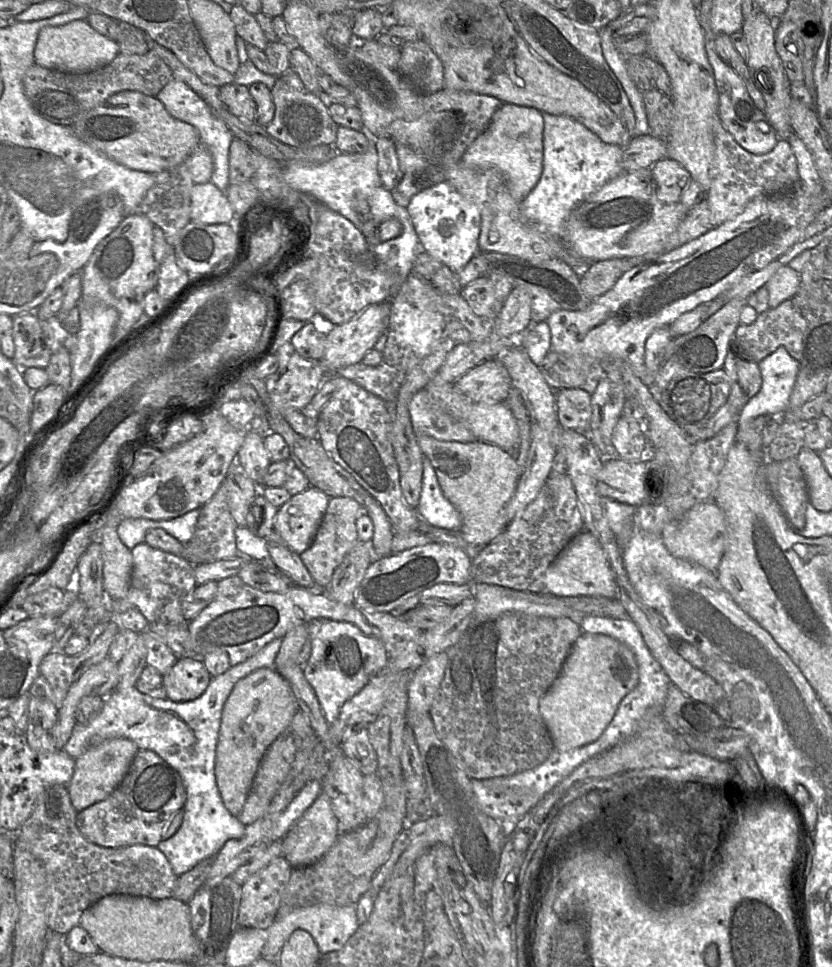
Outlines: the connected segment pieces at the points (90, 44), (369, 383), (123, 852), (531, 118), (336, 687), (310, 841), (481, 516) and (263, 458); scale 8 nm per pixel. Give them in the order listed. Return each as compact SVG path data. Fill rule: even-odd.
M75 20L61 26L40 30L34 49L35 63L68 73L86 73L108 65L120 53L116 42L103 36L85 20Z
M359 362L340 368L337 374L354 381L385 403L392 403L396 397L397 387L393 371L384 362L376 366Z
M52 784L37 797L34 810L25 823L15 832L38 857L46 872L45 916L50 931L66 935L73 927L80 925L83 912L98 900L109 895L131 895L163 900L172 898L178 876L171 864L157 848L147 845L130 845L121 848L107 848L88 841L76 825L77 811L71 803L67 786Z
M503 103L493 114L487 128L469 145L462 162L478 170L498 170L512 196L522 200L537 185L543 171L542 114L536 108Z
M317 619L309 623L309 635L311 653L303 673L330 725L338 719L343 704L383 670L388 655L380 639L362 633L358 627L348 622Z
M321 793L315 802L295 821L281 840L270 843L266 849L240 866L232 874L232 878L237 884L242 885L249 877L278 857L285 858L292 868L309 866L316 863L324 857L334 844L338 835L338 823L339 820L330 800L324 793Z
M414 433L423 455L430 460L436 472L444 496L461 514L462 524L459 532L464 540L480 549L491 543L509 525L501 510L515 494L521 475L514 459L506 451L491 443L440 441L425 434Z
M247 428L244 442L237 456L240 458L242 468L246 475L257 484L260 489L260 483L271 462L263 436Z

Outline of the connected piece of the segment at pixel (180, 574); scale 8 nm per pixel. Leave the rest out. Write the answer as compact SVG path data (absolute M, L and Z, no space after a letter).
M145 542L131 549L133 570L131 584L125 598L116 600L109 596L109 609L124 613L129 609L138 609L149 623L168 625L187 625L182 612L183 603L195 589L194 566L184 558L154 548Z

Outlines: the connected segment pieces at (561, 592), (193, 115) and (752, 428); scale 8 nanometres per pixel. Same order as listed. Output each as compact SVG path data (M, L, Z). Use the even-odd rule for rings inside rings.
M582 530L561 551L544 575L545 592L557 597L602 597L618 599L619 587L599 538Z
M172 78L169 83L157 94L167 112L174 118L194 126L200 136L201 145L205 146L213 158L213 172L211 182L221 191L226 192L229 183L229 150L234 138L226 123L218 119L211 111L207 102L200 97L185 82Z
M779 347L758 363L762 379L761 388L741 409L736 433L736 440L744 443L755 455L762 451L761 433L768 420L764 416L781 416L789 410L789 400L796 382L799 363L784 347Z

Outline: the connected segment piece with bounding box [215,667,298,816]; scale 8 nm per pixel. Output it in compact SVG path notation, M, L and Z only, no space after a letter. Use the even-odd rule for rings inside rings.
M259 668L235 684L223 706L215 756L217 787L231 815L241 812L263 756L297 710L292 687L274 668Z

